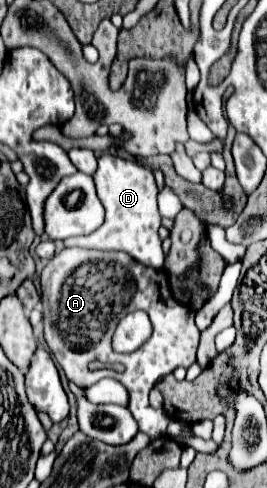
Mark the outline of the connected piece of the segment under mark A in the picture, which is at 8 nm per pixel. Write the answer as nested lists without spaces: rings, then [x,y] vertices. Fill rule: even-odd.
[[[62,249],[42,271],[42,305],[44,305],[44,339],[54,359],[64,369],[70,383],[86,389],[104,377],[114,377],[126,385],[130,393],[128,409],[136,417],[140,431],[152,439],[166,435],[170,417],[164,410],[148,405],[148,393],[178,365],[190,367],[196,359],[200,331],[194,323],[194,311],[188,311],[170,293],[164,271],[154,271],[136,263],[128,253],[94,251],[94,249]],[[142,309],[150,315],[154,333],[136,353],[114,353],[110,347],[116,325],[128,313]],[[88,363],[122,363],[124,373],[110,369],[90,371]]]

